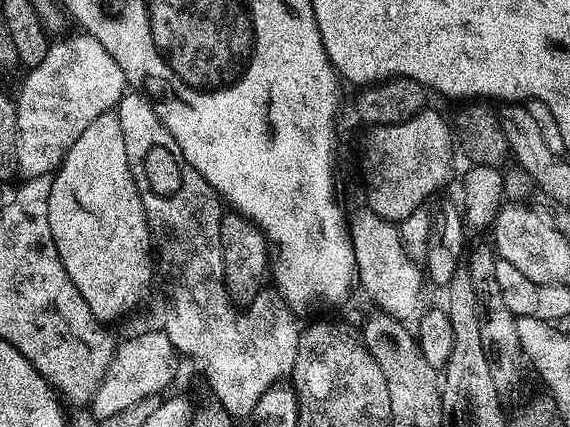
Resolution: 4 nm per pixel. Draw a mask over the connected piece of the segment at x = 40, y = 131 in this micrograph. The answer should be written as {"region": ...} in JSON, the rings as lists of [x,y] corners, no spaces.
{"region":[[[78,35],[72,41],[63,41],[58,44],[52,43],[45,59],[37,63],[26,74],[23,86],[19,89],[17,107],[17,151],[19,152],[19,173],[24,178],[45,177],[54,174],[55,170],[63,163],[63,156],[77,143],[77,135],[97,119],[97,115],[112,112],[118,106],[119,100],[125,96],[128,88],[127,76],[117,67],[117,63],[111,60],[109,51],[97,43],[95,37]]]}

